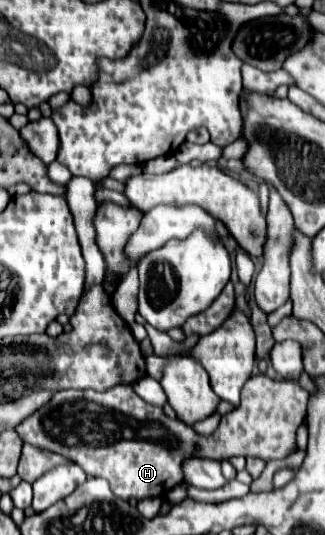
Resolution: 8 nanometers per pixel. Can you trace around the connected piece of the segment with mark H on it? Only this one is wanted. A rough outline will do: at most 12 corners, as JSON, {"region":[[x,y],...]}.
{"region":[[266,374],[200,436],[132,386],[60,390],[16,426],[118,498],[190,456],[284,460],[308,392]]}

